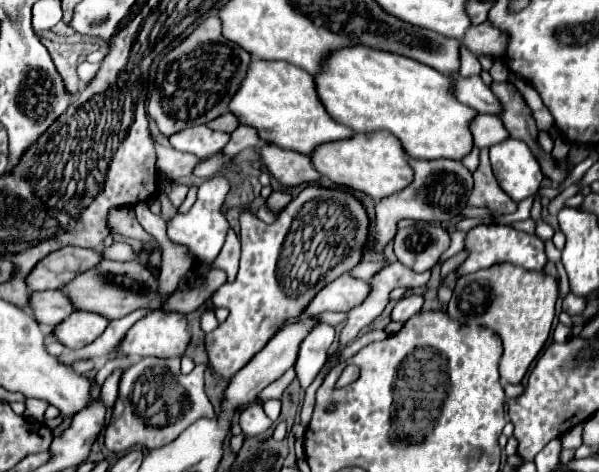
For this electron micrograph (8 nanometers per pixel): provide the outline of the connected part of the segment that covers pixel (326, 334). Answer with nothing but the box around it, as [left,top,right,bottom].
[295,324,335,388]

